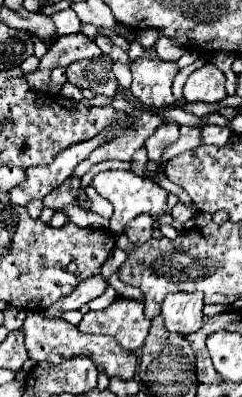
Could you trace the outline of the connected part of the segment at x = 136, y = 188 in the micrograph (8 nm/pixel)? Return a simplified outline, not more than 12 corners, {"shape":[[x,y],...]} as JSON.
{"shape":[[104,171],[92,187],[114,205],[110,231],[166,213],[168,193],[132,171]]}

